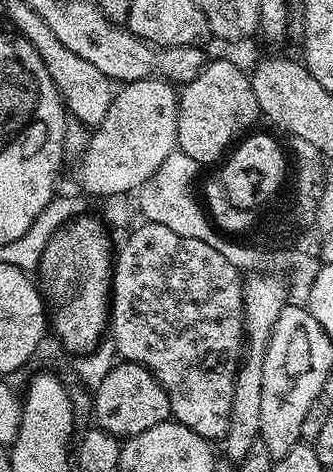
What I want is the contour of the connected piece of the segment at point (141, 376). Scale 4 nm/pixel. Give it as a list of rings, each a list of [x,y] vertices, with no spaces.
[[[124,360],[114,364],[107,372],[107,376],[103,377],[102,382],[92,391],[91,414],[94,419],[97,417],[96,425],[100,429],[106,430],[108,434],[114,434],[119,440],[134,438],[139,432],[147,432],[147,428],[155,428],[155,424],[168,422],[171,418],[167,392],[159,384],[159,380],[147,367]]]

